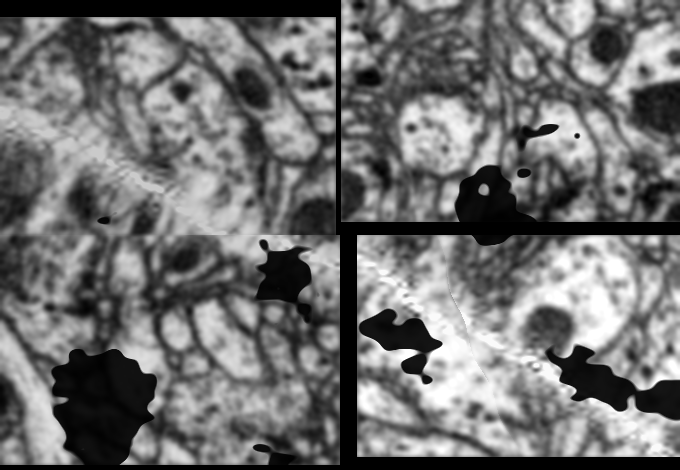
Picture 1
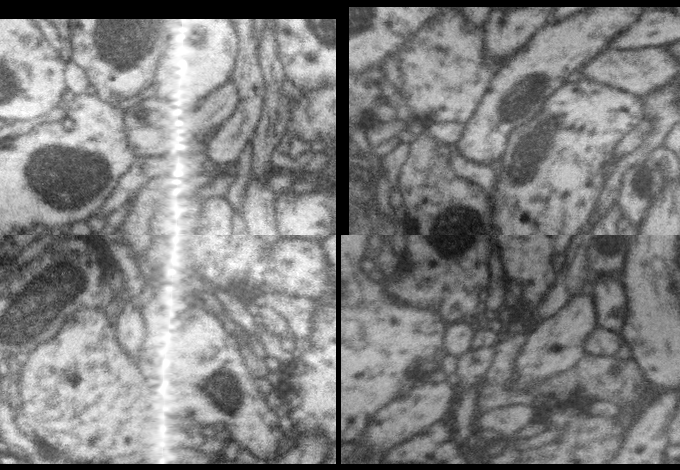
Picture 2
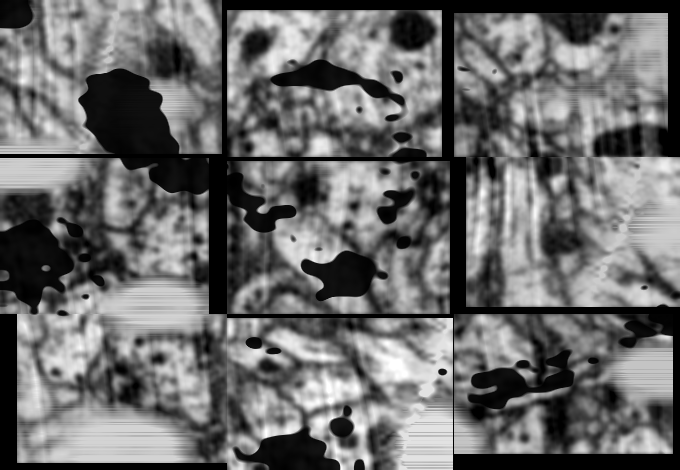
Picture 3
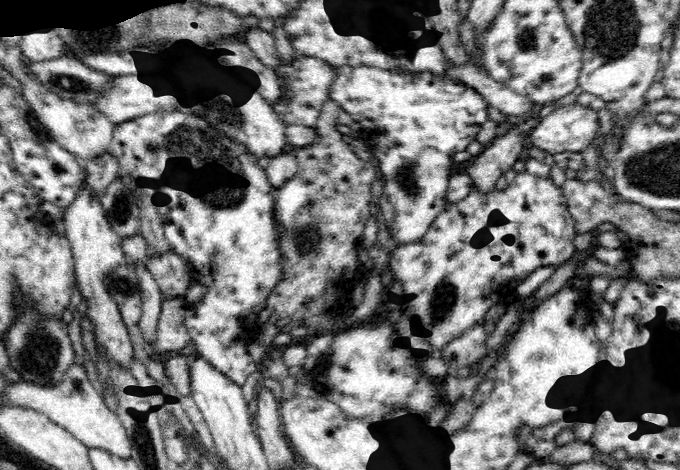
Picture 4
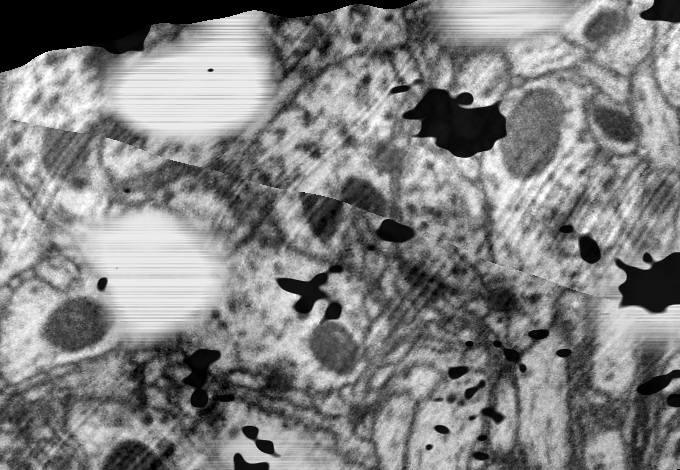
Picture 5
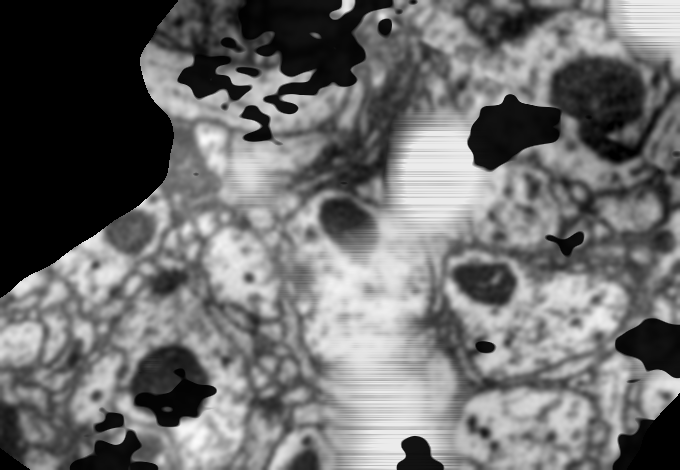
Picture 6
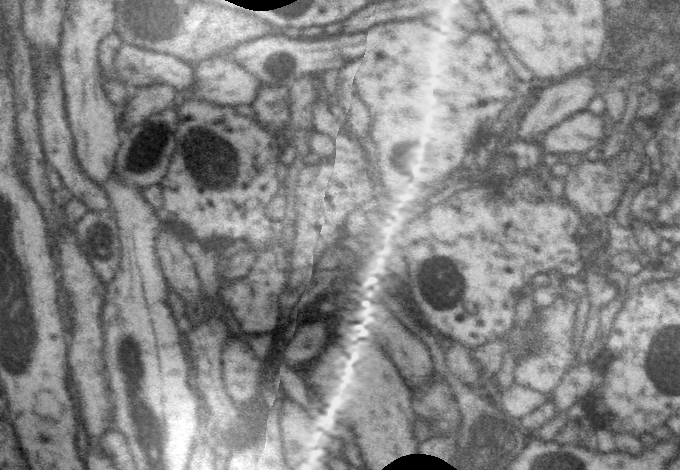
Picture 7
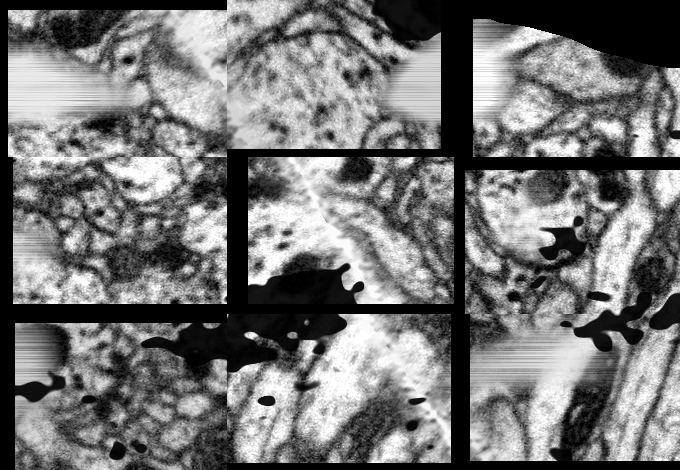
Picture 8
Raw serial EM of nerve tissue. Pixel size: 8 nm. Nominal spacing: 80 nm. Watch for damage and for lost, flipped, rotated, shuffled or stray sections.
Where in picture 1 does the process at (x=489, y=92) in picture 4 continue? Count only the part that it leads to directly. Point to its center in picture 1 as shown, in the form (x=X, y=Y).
(x=531, y=20)

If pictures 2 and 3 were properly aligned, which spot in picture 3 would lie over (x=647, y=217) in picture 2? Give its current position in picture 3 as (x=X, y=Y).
(x=538, y=206)

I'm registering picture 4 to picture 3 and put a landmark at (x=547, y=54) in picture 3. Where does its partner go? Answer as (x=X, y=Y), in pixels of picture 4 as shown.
(x=580, y=79)

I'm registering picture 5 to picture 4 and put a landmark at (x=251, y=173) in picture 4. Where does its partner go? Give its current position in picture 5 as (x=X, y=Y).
(x=496, y=157)

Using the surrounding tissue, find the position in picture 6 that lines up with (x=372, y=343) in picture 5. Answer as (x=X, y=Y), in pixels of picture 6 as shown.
(x=355, y=189)

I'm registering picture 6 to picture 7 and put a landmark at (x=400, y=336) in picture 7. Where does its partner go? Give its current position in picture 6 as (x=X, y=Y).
(x=318, y=157)

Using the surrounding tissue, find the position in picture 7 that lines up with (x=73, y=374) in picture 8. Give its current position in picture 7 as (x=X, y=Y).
(x=644, y=379)

